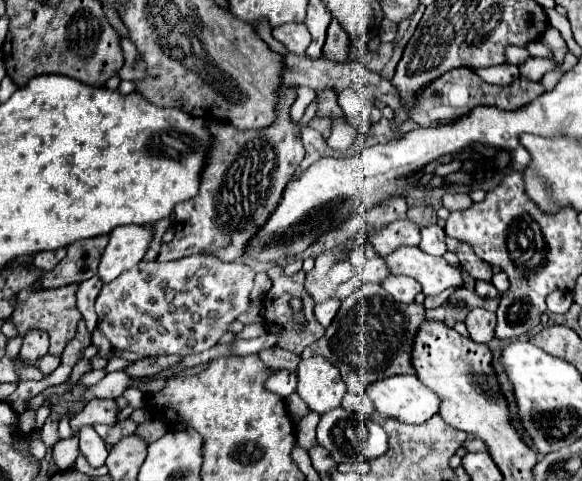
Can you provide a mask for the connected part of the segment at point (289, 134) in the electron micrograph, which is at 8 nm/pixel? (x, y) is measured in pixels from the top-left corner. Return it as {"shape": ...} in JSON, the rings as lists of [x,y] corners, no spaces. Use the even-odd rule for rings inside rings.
{"shape":[[[291,88],[281,90],[277,122],[263,130],[235,130],[229,124],[211,122],[215,142],[207,156],[209,166],[203,172],[201,190],[195,198],[185,200],[174,208],[175,237],[169,244],[161,244],[157,260],[175,260],[191,254],[211,254],[219,260],[237,260],[243,254],[247,238],[263,226],[267,214],[275,208],[283,194],[287,178],[295,176],[303,160],[303,144],[297,140],[299,128],[289,120],[289,106],[295,102]],[[237,186],[239,186],[239,214],[237,214]]]}

